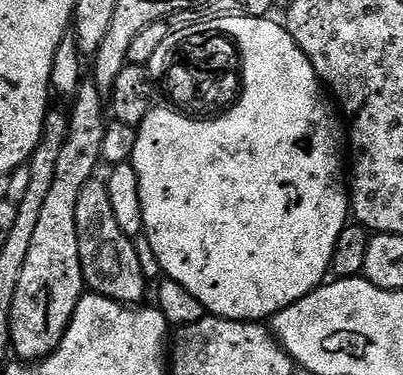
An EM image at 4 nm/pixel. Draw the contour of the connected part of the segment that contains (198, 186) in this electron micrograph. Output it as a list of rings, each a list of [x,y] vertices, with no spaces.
[[[225,16],[225,26],[227,32],[235,32],[235,36],[239,36],[239,44],[243,44],[243,56],[247,56],[247,96],[243,96],[243,104],[239,104],[239,108],[235,108],[235,112],[231,112],[227,120],[219,116],[219,124],[214,124],[210,118],[190,120],[179,112],[152,107],[143,123],[138,125],[137,146],[133,150],[130,163],[137,170],[141,190],[143,235],[149,238],[153,254],[157,254],[160,273],[166,279],[181,282],[181,286],[185,286],[185,290],[189,290],[189,294],[193,294],[193,298],[197,298],[197,302],[201,302],[204,310],[212,316],[220,316],[226,320],[263,322],[293,306],[293,302],[308,296],[328,279],[331,272],[331,259],[337,246],[337,238],[341,238],[341,230],[349,223],[349,184],[345,179],[345,124],[344,121],[343,124],[339,121],[334,106],[327,101],[328,93],[313,70],[309,58],[305,58],[297,42],[293,42],[280,21],[278,24],[275,18],[266,16]]]

